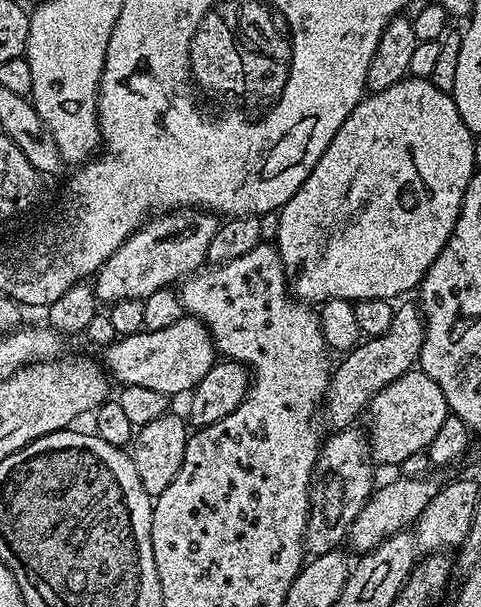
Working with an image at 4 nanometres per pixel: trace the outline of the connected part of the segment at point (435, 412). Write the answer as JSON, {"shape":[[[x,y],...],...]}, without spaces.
{"shape":[[[413,368],[398,376],[394,384],[386,384],[386,388],[372,398],[370,449],[373,463],[380,465],[381,462],[384,466],[396,468],[414,452],[427,450],[430,440],[434,440],[438,428],[442,428],[442,420],[446,420],[449,413],[442,388],[438,388],[438,384],[434,384],[423,370]]]}

